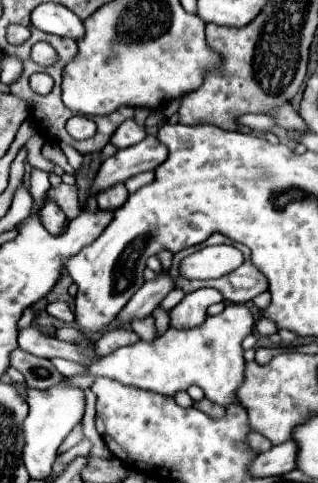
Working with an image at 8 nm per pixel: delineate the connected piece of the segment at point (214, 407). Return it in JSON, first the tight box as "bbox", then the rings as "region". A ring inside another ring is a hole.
{"bbox":[194,397,225,418],"region":[[[206,397],[194,403],[194,407],[213,418],[220,418],[225,414],[225,409],[223,407],[211,402]]]}

